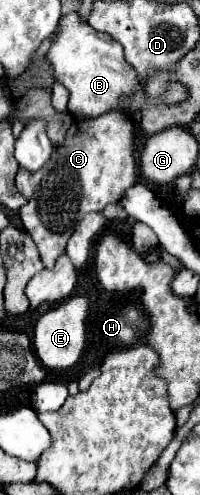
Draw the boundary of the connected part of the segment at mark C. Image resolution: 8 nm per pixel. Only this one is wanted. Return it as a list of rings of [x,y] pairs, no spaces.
[[[120,112],[76,120],[70,126],[64,144],[54,146],[52,158],[40,172],[26,172],[20,168],[16,174],[16,188],[28,198],[20,208],[20,220],[38,246],[44,266],[52,268],[56,258],[64,254],[66,242],[84,214],[102,212],[104,206],[116,204],[122,198],[122,192],[136,184],[136,178],[132,122]]]

